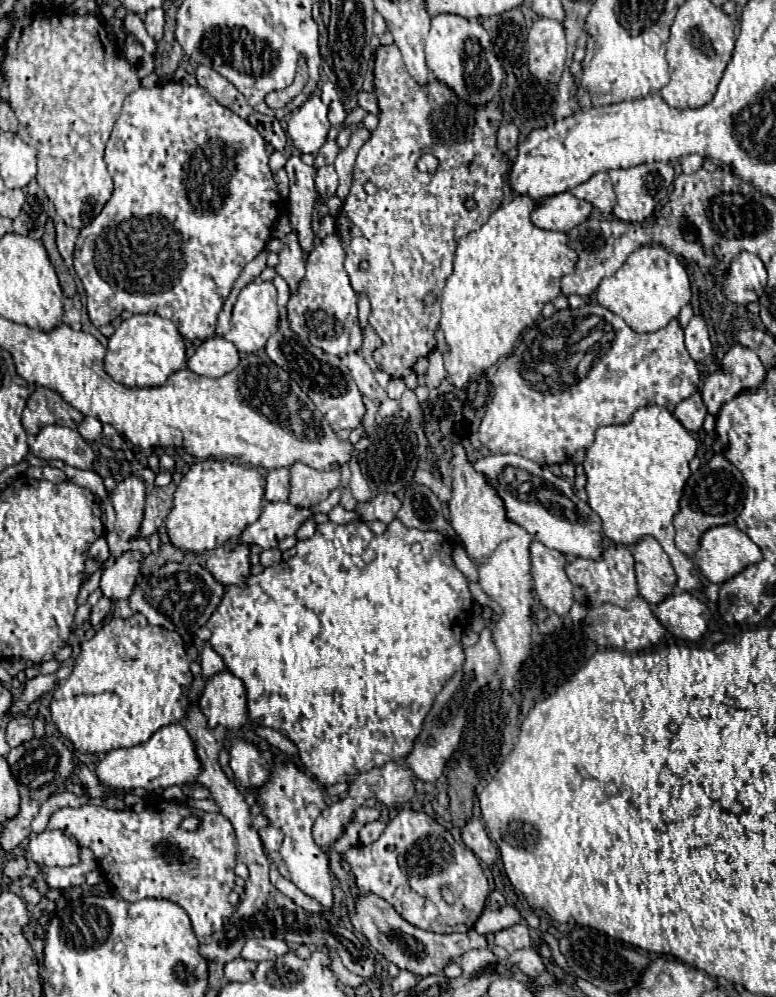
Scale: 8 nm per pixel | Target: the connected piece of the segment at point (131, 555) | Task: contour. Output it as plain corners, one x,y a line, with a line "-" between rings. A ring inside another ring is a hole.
123,552
111,568
103,570
99,582
103,596
107,596
111,602
129,598
141,568
141,560
143,560
141,552

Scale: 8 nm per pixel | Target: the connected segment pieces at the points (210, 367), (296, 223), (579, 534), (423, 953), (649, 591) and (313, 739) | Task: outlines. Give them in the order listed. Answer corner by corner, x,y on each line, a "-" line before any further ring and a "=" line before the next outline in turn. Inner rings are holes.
221,336
207,338
187,362
189,370
193,370
199,376
207,376
207,378
225,376
237,364
239,364
237,348
=
295,150
285,164
289,174
289,212
291,212
291,226
299,234
299,242
305,252
313,248
313,230
311,230
311,212
317,202
315,192
315,168
301,162
299,152
=
489,454
475,460
473,466
487,478
491,488
495,488
497,496
503,500
507,508
507,520
525,528
535,540
567,556
601,556
601,520
589,508
589,504
575,496
575,490
567,480
557,478
547,466
539,466
519,454
=
373,894
355,898
355,914
351,922
361,934
365,934
369,944
379,954
383,954
389,962
397,964
401,970
407,970
419,978
439,974
449,962
457,962
463,956
463,952
475,948
491,948
487,938
477,930
467,930
463,934
435,934
429,930
421,930
403,920
391,904
=
645,536
643,540
635,542
631,552
635,556
639,594
649,604
659,604
665,596
673,592
677,582
669,556
663,552
661,544
651,536
=
393,520
383,534
373,534
367,524
319,524
313,538
299,540
297,553
276,566
265,568
257,576
247,576
245,586
231,584
207,622
211,630
211,646
223,658
227,670
237,676
247,688
247,708
249,718
259,726
269,726
283,736
287,736
299,750
301,764
323,784
353,782
361,772
379,768
385,762
401,762
411,754
411,748
421,732
423,720
429,714
435,696
441,692
443,684
463,666
463,646
461,634
467,628
473,598
467,590
467,578
455,568
451,560
451,546
439,532
423,532
415,528
405,528
399,520

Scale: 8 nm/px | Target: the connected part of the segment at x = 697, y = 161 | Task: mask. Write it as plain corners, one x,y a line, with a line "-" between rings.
689,154
689,156
681,158
681,168
683,168
685,174
691,174
691,172
699,170
701,164
703,164
703,158
699,154

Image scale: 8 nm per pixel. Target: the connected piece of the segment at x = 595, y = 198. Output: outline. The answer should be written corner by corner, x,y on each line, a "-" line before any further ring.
607,172
593,174
587,182
574,188
573,194
579,199
590,202
597,209
598,207
612,207
612,202
614,207
615,190

